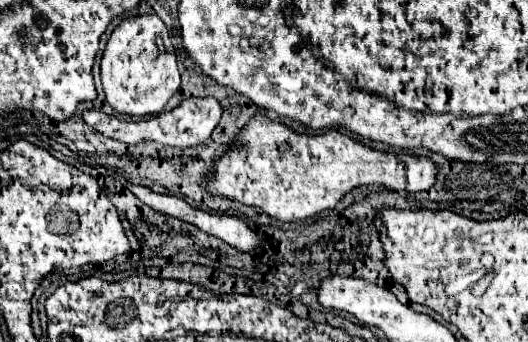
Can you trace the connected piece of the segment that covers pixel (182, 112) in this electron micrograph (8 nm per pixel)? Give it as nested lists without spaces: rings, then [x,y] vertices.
[[[188,98],[188,100],[182,100],[174,110],[162,112],[162,114],[148,118],[148,120],[142,120],[142,122],[120,120],[118,116],[110,116],[110,114],[104,114],[98,110],[86,110],[84,120],[100,134],[114,138],[114,140],[120,140],[124,144],[160,142],[160,144],[176,146],[176,148],[192,148],[192,146],[198,146],[210,138],[212,130],[220,122],[220,114],[222,114],[222,106],[214,98]]]

